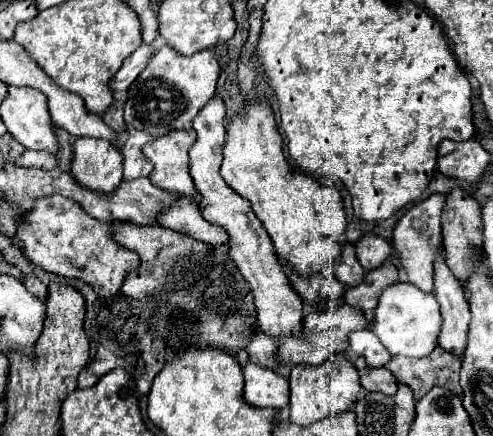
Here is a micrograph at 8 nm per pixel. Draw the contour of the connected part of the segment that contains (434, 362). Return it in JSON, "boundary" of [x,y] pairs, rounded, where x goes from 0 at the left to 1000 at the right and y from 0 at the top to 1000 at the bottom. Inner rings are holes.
{"boundary":[[[880,798],[880,807],[856,826],[832,826],[824,817],[795,817],[779,844],[787,844],[807,876],[836,890],[840,913],[856,913],[876,885],[913,890],[925,904],[937,904],[929,853],[933,821],[913,817],[901,798]]]}

